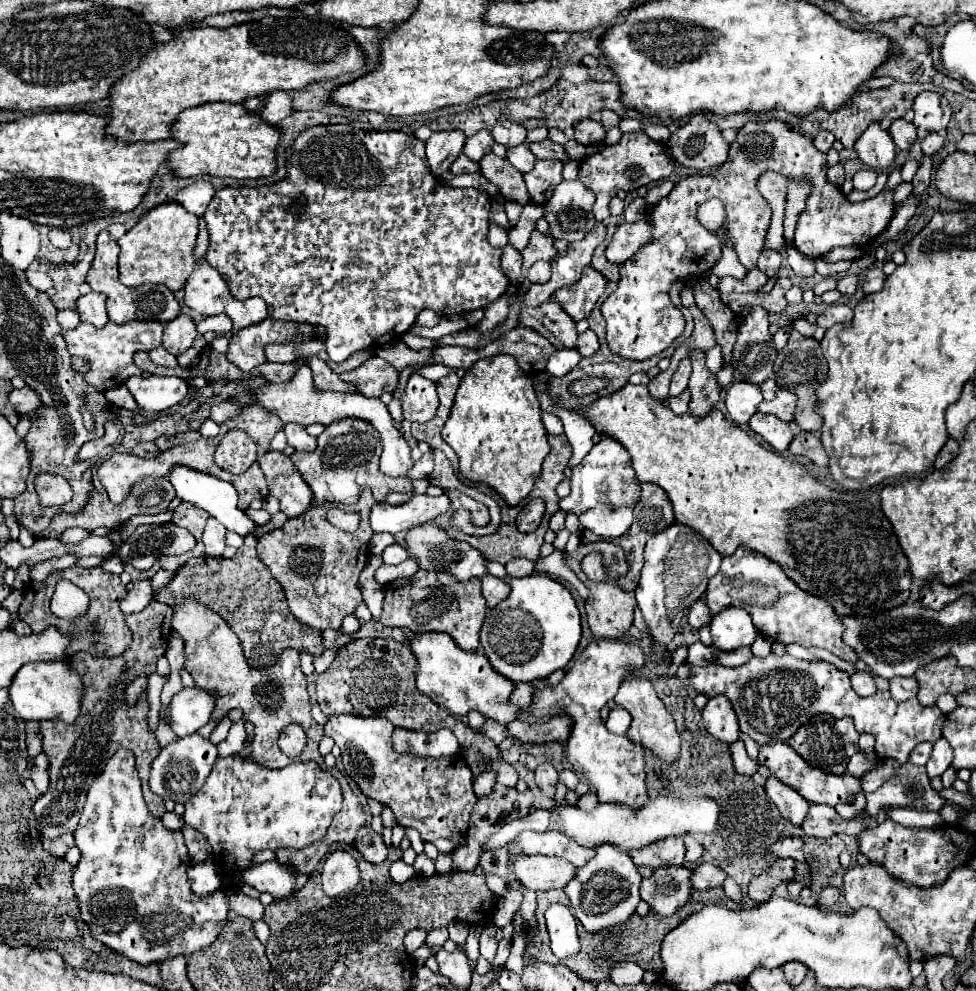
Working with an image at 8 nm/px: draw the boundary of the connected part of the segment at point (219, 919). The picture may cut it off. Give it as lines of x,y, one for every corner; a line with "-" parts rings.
118,750
110,758
106,774
96,778
90,786
88,800
74,838
80,850
80,862
74,868
72,886
80,902
82,920
88,924
94,940
138,964
152,964
164,962
166,958
178,954
190,956
196,950
208,948
218,938
228,916
226,892
230,884
224,884
222,890
214,892
208,898
198,898
190,890
186,880
190,858
184,846
182,832
172,832
164,828
162,820
154,818
148,812
140,788
140,778
134,768
134,754
130,750

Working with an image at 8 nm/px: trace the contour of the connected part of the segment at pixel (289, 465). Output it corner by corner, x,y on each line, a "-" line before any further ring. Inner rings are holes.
266,452
258,458
260,468
270,484
270,494
278,498
280,510
288,518
302,516
312,506
312,492
302,474
294,468
294,462
282,452

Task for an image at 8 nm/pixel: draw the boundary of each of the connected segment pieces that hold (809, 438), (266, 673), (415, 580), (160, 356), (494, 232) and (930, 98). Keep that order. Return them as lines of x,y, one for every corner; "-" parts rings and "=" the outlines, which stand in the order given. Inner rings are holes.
800,432
798,436
794,436
788,452
794,456
806,456
820,468
828,466
828,456
826,450
822,448
818,432
=
188,600
184,604
174,606
172,628
186,640
186,664
184,668
196,680
196,686
212,692
216,698
216,708
212,712
212,720
220,722
230,710
244,710
244,720
254,724
254,740
248,748
248,758
266,768
282,768
297,760
300,762
316,762
320,768
328,770
324,758
318,752
318,742
324,736
324,730
310,714
310,698
306,692
306,676
300,670
300,654
292,648
284,650
278,662
268,670
254,670
246,662
242,654
242,646
238,636
228,628
228,624
204,604
196,604
196,600
-
288,724
300,724
308,736
308,744
304,752
296,758
282,754
278,748
278,736
=
418,570
410,578
398,578
386,584
384,610
380,622
384,626
396,626
418,632
446,632
454,638
454,642
466,650
478,650
478,634
486,618
486,600
482,596
480,578
472,578
468,582
458,582
448,572
426,572
=
158,346
158,348
150,350
148,356
150,356
150,360
152,360
156,366
166,366
166,368
176,368
176,366
178,366
176,358
174,358
170,352
166,352
164,346
=
490,224
490,230
488,230
488,240
494,248
504,248
508,244
508,230
506,228
500,228
496,224
=
920,92
914,100
914,126
926,132
942,132
946,130
952,110
944,96
936,92

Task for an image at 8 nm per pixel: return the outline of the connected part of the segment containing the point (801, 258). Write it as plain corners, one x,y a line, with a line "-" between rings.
788,246
786,254
788,254
786,260
788,260
788,264
792,266
792,270
794,270
796,276
802,276
802,278
814,276
814,262
812,262
812,258
804,256
804,254
798,252
794,246

